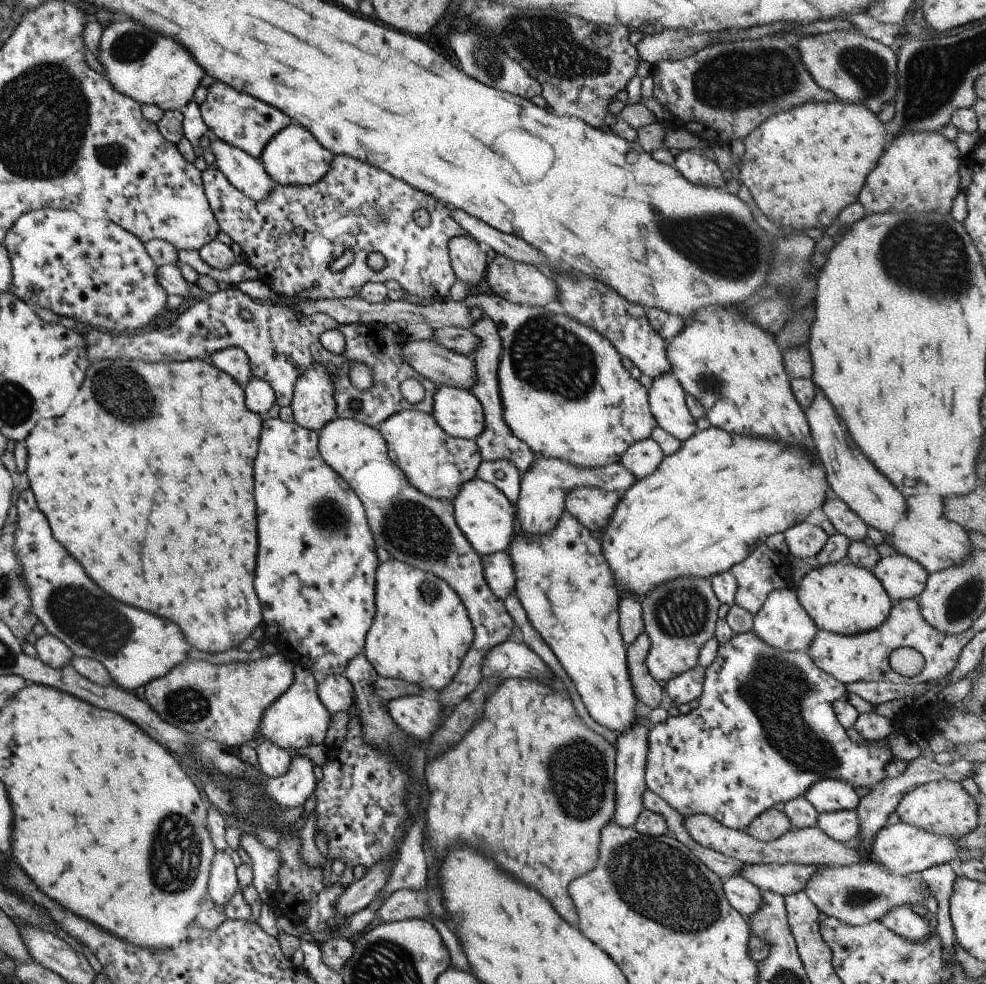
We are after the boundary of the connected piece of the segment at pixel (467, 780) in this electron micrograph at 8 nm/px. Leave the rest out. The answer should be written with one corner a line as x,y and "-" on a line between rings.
553,674
555,684
548,685
533,679
502,679
497,680
494,691
485,699
481,716
473,721
471,728
451,746
447,747
440,755
435,755
430,761
424,764
424,780
428,786
427,807
424,810
424,819
427,822
425,832
429,837
430,850
433,858
441,860
445,856
445,848
455,842
465,842
477,850
481,850
483,856
493,858
501,868
513,876
515,880
523,882
525,886
537,890
549,904
555,908
555,912
576,928
577,916
575,907
571,904
571,897
568,896
567,884
569,880
585,874
593,868
597,860
598,844
600,841
599,830
604,824
612,820
614,802
614,753
615,746
605,741
601,735
596,734
589,726
585,725
575,712
567,689
559,677

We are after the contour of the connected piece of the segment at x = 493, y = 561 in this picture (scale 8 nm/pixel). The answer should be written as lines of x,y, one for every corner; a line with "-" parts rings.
507,550
480,555
480,561
485,584
497,599
503,601
514,588
514,570

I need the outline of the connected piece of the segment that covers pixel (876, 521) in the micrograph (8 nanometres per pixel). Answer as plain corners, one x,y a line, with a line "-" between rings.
815,392
811,406
804,410
804,417
809,426
809,434
815,446
815,452
825,468
825,476
830,493
840,498
868,526
888,535
893,525
905,514
904,496
853,446
847,436
845,424
837,418
833,406
821,392

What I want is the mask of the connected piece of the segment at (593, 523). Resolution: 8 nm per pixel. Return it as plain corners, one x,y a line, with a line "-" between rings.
577,487
565,495
564,510
586,529
601,531
608,525
619,499
620,494
613,491

